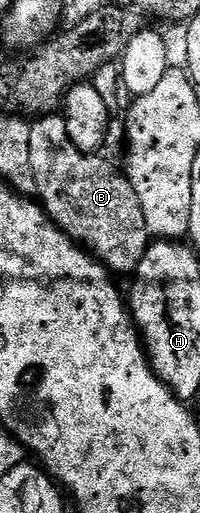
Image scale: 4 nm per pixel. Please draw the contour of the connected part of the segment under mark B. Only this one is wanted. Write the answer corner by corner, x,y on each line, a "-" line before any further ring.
56,113
54,115
38,116
31,123
29,129
29,165
33,169
33,181
35,182
35,195
38,202
41,204
47,216
53,220
61,230
68,235
69,238
75,240
76,243
82,245
86,250
90,251
99,262
106,265
107,270
114,273
116,276
127,275
130,276
141,265
141,257
145,257
147,248
149,246
149,232
145,225
145,213
141,209
141,197
137,197
137,189
133,189
133,185
127,180
126,174
122,170
119,171
107,159
102,159
102,154
94,153
87,154
77,147
69,137
67,132
67,120
62,114

